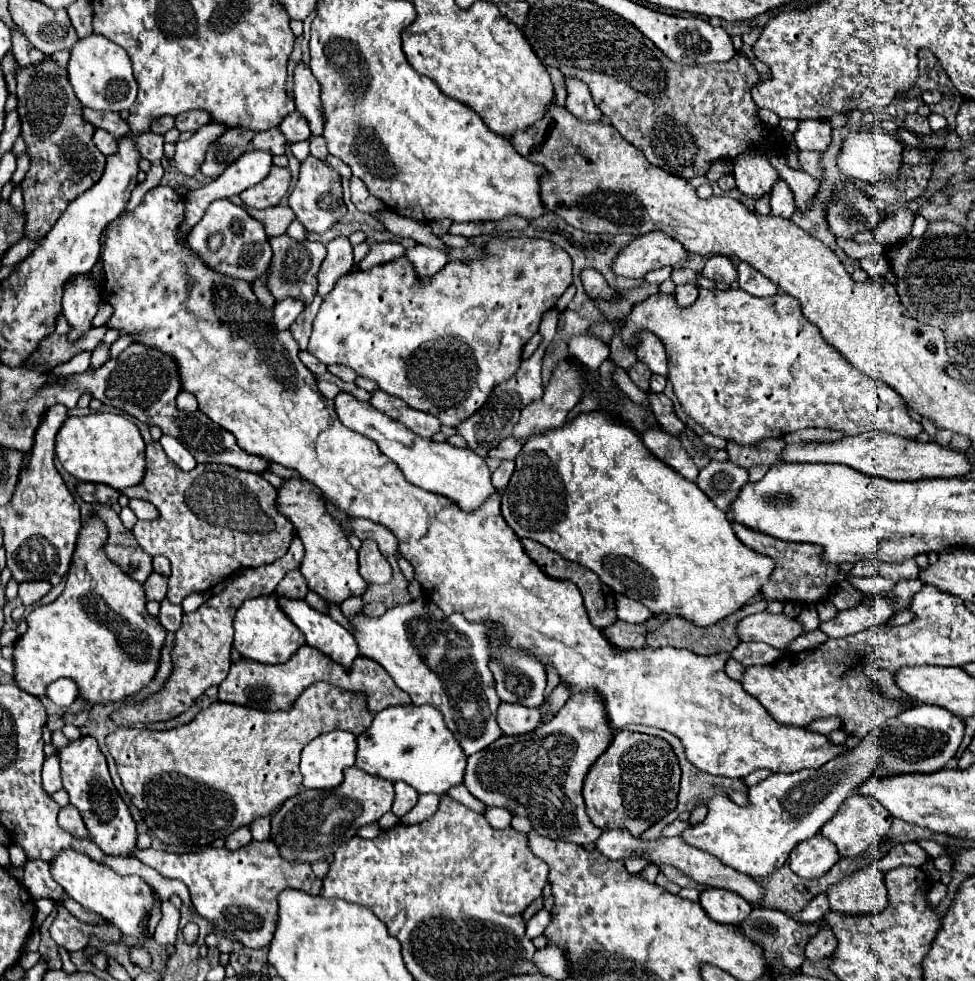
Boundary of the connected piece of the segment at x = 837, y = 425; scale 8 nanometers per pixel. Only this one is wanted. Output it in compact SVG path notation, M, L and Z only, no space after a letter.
M700 288L700 296L698 302L694 302L688 308L678 308L674 296L660 296L654 294L650 296L646 302L634 304L632 314L628 316L628 324L638 324L640 328L646 328L650 332L656 332L656 336L664 342L666 346L666 354L668 354L668 378L674 384L674 394L680 400L684 412L696 422L700 424L706 432L724 438L726 442L734 442L738 446L754 446L766 438L782 438L790 432L802 430L802 428L830 428L830 430L840 430L844 436L856 436L860 432L888 432L888 434L896 434L896 436L904 436L904 438L916 438L918 434L922 434L922 424L916 420L910 420L908 414L908 406L904 404L904 398L888 384L872 380L870 376L862 374L860 370L856 370L844 356L840 356L830 344L824 342L824 338L820 336L820 330L808 322L800 310L800 302L788 294L774 294L770 298L754 298L748 296L744 290L740 288L730 288L730 290L704 290Z

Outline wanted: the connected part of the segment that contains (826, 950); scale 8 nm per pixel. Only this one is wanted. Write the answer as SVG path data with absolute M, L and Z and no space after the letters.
M818 926L816 934L808 940L804 954L810 960L820 960L820 958L828 958L836 948L836 936L832 934L832 930L826 926Z

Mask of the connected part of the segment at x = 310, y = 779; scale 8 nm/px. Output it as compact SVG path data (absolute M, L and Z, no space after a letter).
M336 730L322 734L314 738L304 750L302 750L302 760L300 760L300 772L304 776L304 788L314 788L314 790L330 790L342 784L344 780L344 770L354 766L354 756L356 756L356 736L352 732Z

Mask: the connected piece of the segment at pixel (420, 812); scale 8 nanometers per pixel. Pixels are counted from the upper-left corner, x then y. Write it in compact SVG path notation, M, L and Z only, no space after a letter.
M422 794L418 798L418 804L402 818L402 822L404 824L418 824L418 822L430 818L438 810L438 806L440 806L440 796L436 796L436 794Z

